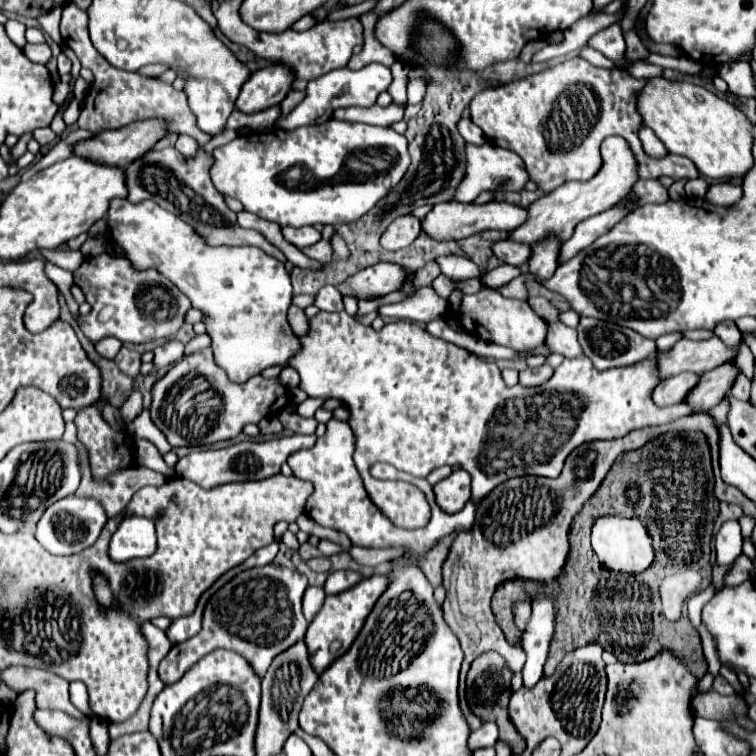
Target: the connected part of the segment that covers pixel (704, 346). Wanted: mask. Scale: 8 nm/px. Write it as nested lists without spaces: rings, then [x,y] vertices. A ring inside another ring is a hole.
[[[717,336],[703,342],[681,338],[671,350],[657,354],[657,372],[661,380],[677,376],[681,372],[701,374],[725,364],[735,356],[737,356],[737,348],[733,350],[727,348]]]

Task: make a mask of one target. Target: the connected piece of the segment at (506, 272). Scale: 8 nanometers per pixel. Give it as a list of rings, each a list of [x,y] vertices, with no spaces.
[[[503,264],[495,270],[488,271],[483,276],[483,283],[490,288],[499,288],[521,274],[519,268],[509,264]]]

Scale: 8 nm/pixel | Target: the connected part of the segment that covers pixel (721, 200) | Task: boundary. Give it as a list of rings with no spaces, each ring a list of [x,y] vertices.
[[[711,184],[709,186],[709,202],[711,204],[717,204],[717,206],[731,206],[735,204],[737,200],[741,200],[741,186],[733,186],[733,184]]]

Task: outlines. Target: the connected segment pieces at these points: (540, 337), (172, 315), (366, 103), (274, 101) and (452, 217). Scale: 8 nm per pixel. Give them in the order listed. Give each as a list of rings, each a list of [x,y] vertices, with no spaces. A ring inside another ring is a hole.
[[[489,288],[473,296],[465,296],[459,312],[455,312],[455,320],[459,320],[463,330],[467,330],[469,334],[475,334],[485,342],[513,348],[517,352],[535,350],[543,346],[549,328],[549,324],[541,316],[537,316],[535,310],[525,300],[509,300]]]
[[[101,254],[87,258],[75,270],[75,284],[85,292],[93,306],[89,316],[79,318],[79,328],[95,344],[105,336],[117,336],[121,342],[143,344],[155,338],[171,338],[183,324],[185,312],[191,308],[189,300],[155,270],[137,272],[123,256]]]
[[[369,64],[361,70],[349,70],[349,68],[339,68],[333,72],[327,72],[325,76],[311,80],[307,84],[307,96],[297,108],[289,114],[277,120],[279,128],[285,130],[293,130],[299,126],[307,126],[307,124],[321,124],[325,120],[332,117],[335,108],[345,108],[345,106],[361,106],[361,108],[369,108],[375,104],[379,92],[387,90],[387,86],[393,82],[391,76],[391,68],[383,66],[383,64]]]
[[[281,64],[255,70],[241,88],[235,108],[243,114],[255,114],[277,106],[291,90],[293,80],[293,72],[289,68],[283,68]]]
[[[441,202],[431,208],[431,212],[421,220],[423,232],[433,240],[461,240],[467,236],[473,236],[483,230],[515,230],[521,226],[527,218],[527,212],[523,206],[515,206],[509,202],[487,202],[487,204],[473,204],[473,202]]]

